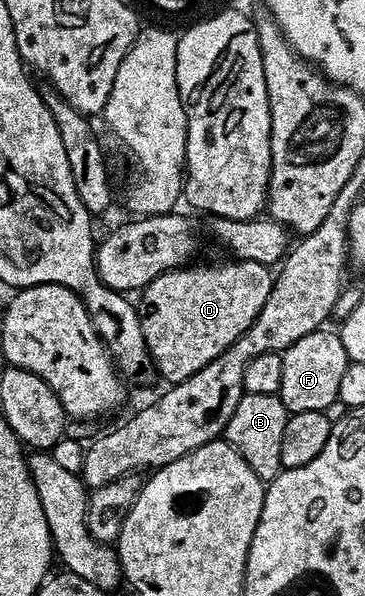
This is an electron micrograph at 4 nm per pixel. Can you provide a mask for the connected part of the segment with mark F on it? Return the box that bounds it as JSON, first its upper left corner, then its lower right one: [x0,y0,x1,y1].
[277,330,349,413]

